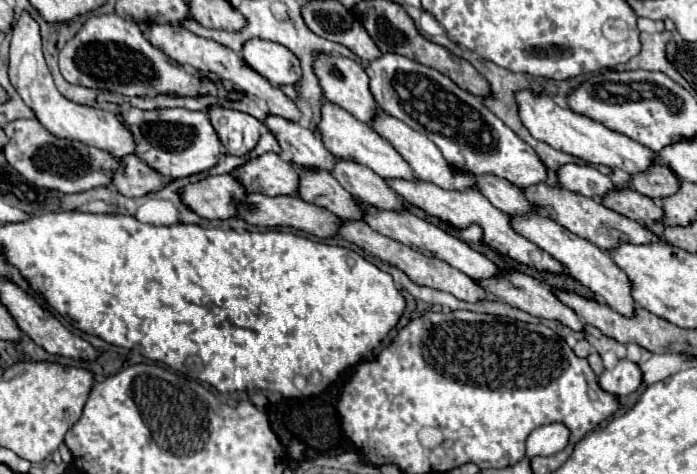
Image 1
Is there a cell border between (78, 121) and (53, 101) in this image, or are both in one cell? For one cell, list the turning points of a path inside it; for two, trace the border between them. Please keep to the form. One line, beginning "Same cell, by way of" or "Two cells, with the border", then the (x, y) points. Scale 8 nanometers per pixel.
Same cell, by way of (62, 118)

